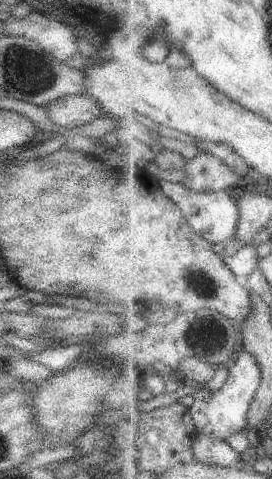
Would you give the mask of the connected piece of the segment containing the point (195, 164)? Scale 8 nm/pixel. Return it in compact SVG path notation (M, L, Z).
M205 151L189 160L184 172L185 178L181 184L198 193L231 191L240 180L246 179L236 174L218 156Z

